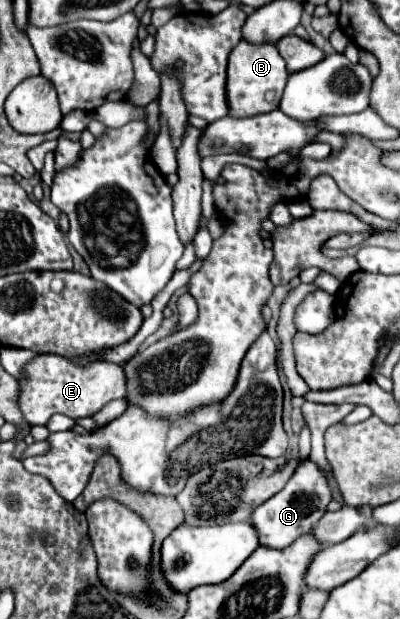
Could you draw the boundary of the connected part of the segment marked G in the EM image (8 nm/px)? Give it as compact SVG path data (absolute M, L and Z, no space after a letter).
M306 459L300 461L296 473L278 495L270 497L268 501L264 501L260 507L254 509L250 525L256 529L260 545L284 549L292 545L298 537L314 531L318 519L322 519L322 515L326 513L326 505L330 501L332 501L332 493L326 485L324 473L310 459Z

